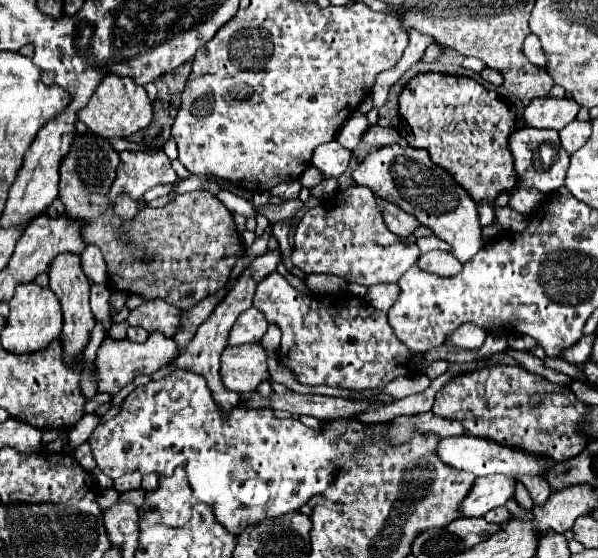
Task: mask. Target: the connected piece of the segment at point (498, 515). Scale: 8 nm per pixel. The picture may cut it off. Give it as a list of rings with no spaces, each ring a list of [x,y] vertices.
[[[498,506],[498,508],[490,510],[490,512],[486,512],[486,514],[484,514],[484,518],[486,518],[486,522],[502,524],[502,522],[508,522],[508,520],[510,520],[510,514],[508,514],[506,506]]]

